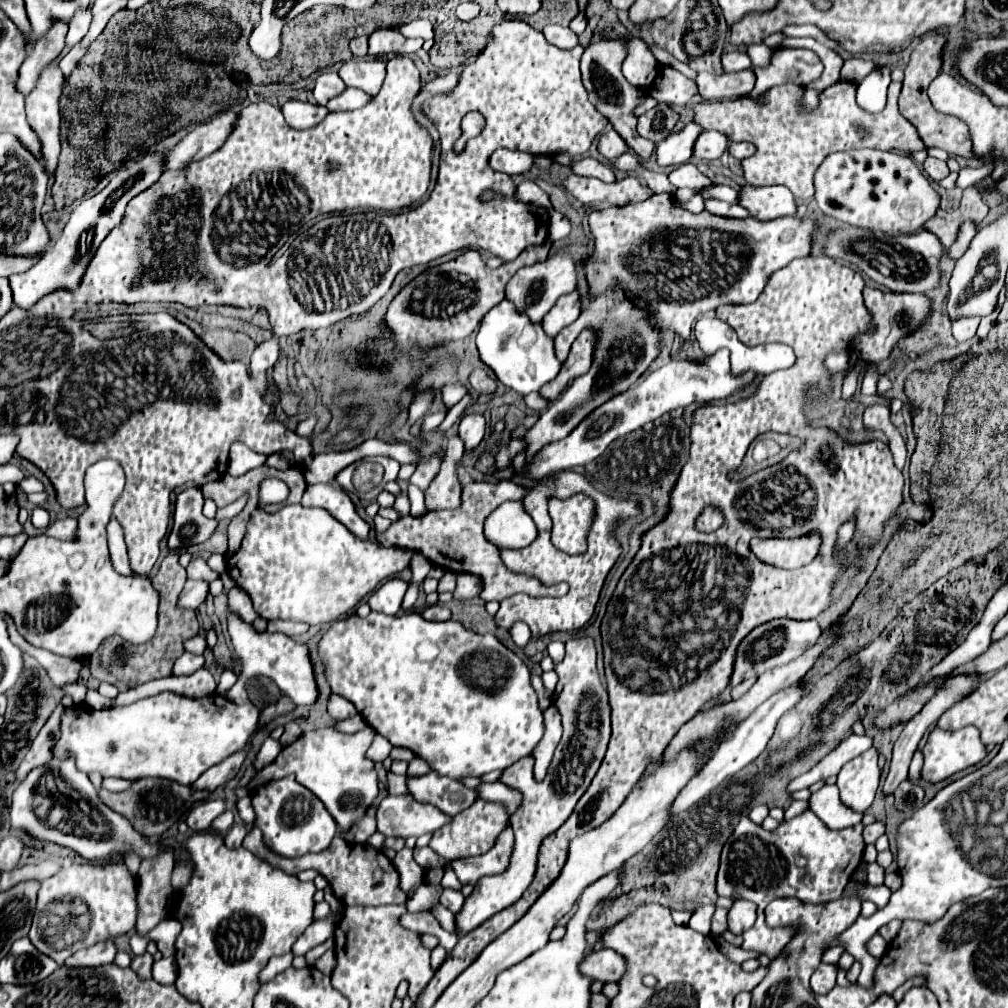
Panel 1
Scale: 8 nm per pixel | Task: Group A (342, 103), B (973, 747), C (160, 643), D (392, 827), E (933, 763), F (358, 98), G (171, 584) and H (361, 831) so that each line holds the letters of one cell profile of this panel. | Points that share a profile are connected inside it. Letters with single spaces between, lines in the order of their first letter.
A F
B E
C G
D
H

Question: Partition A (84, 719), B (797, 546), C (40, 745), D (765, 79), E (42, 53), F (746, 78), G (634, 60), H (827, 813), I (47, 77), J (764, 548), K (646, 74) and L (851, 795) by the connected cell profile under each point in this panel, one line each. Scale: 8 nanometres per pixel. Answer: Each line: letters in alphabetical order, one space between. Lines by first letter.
A
B J
C
D
E
F
G K
H
I
L

